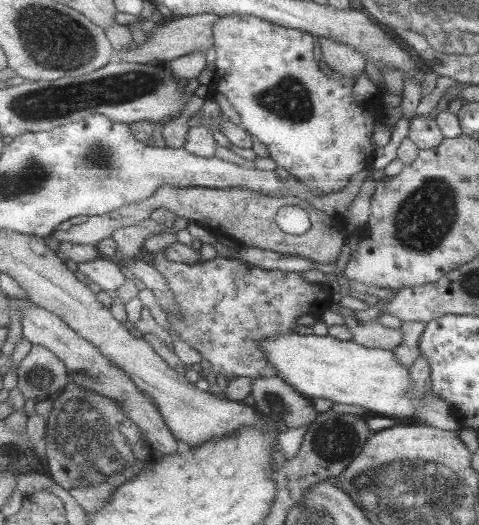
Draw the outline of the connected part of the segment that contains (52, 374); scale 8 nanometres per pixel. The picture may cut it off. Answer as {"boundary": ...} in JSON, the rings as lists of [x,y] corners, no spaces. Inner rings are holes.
{"boundary":[[[39,345],[34,346],[22,361],[18,373],[18,387],[27,400],[56,397],[72,382],[66,361]]]}

